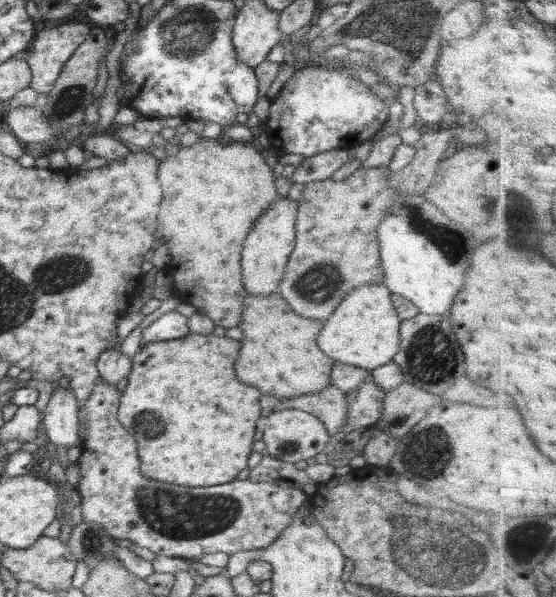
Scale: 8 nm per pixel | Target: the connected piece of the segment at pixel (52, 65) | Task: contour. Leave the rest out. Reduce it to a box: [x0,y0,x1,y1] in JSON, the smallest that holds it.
[23,22,90,94]

